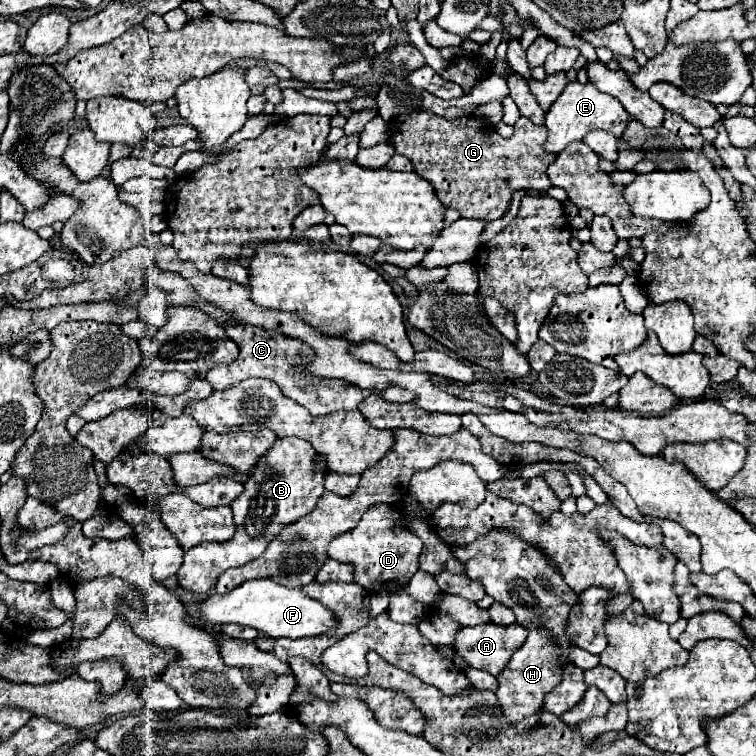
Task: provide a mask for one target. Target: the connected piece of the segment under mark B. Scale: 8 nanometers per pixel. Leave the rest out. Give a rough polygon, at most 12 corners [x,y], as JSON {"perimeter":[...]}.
{"perimeter":[[276,438],[230,504],[236,534],[176,572],[206,594],[324,494],[312,444]]}

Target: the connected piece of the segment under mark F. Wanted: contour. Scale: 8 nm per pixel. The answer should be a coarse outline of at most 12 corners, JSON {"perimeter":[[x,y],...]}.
{"perimeter":[[270,578],[200,604],[206,624],[272,638],[320,636],[334,612]]}

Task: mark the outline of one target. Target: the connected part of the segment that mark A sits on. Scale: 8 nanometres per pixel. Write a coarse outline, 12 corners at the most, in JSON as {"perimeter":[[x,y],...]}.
{"perimeter":[[462,628],[454,650],[498,676],[528,630]]}

